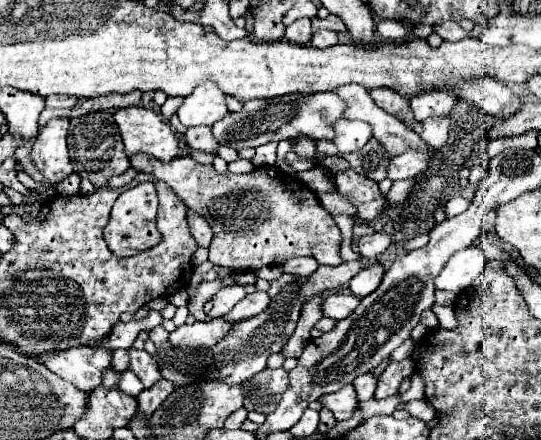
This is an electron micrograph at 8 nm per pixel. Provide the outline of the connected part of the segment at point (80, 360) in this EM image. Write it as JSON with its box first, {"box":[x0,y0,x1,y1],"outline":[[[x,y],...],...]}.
{"box":[36,348,112,392],"outline":[[[68,348],[68,350],[48,350],[36,354],[48,370],[60,378],[72,382],[82,392],[92,392],[102,384],[102,370],[110,366],[112,350],[104,348]]]}

